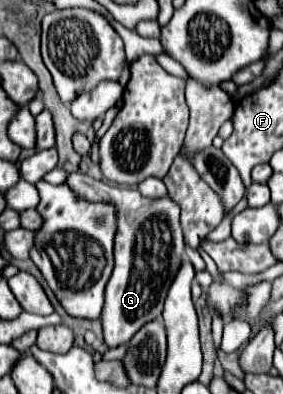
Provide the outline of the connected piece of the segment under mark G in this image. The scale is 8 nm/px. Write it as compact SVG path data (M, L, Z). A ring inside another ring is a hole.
M69 173L65 183L79 199L85 199L89 203L111 203L117 209L115 269L105 289L105 307L101 313L101 321L105 343L109 347L129 343L129 339L143 325L161 317L167 291L183 263L185 245L179 223L181 207L169 195L149 199L135 189L111 187L83 173Z

